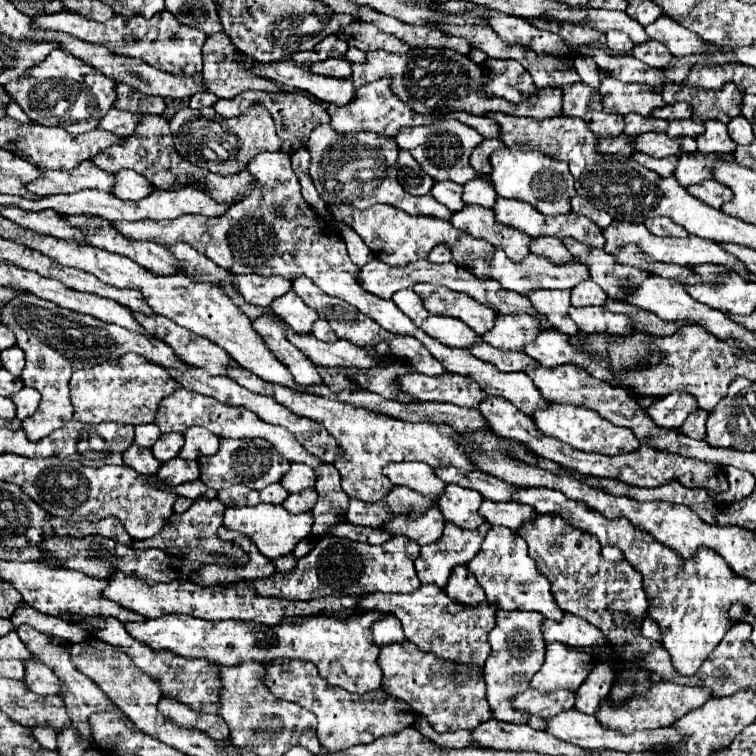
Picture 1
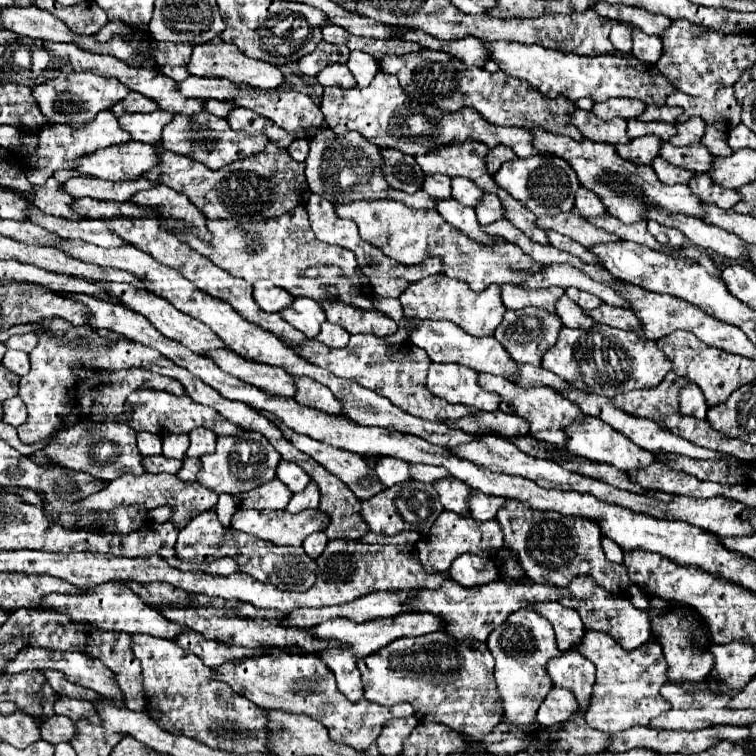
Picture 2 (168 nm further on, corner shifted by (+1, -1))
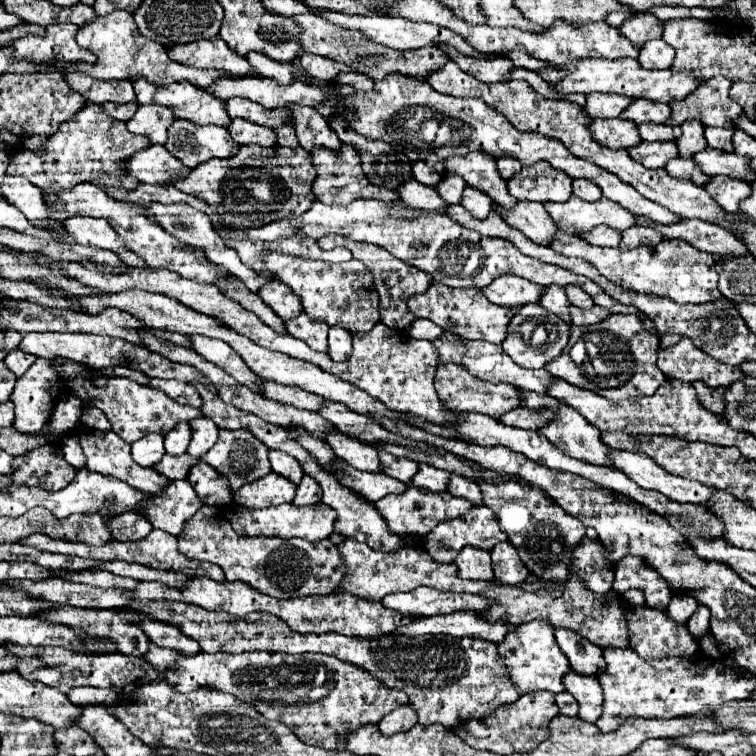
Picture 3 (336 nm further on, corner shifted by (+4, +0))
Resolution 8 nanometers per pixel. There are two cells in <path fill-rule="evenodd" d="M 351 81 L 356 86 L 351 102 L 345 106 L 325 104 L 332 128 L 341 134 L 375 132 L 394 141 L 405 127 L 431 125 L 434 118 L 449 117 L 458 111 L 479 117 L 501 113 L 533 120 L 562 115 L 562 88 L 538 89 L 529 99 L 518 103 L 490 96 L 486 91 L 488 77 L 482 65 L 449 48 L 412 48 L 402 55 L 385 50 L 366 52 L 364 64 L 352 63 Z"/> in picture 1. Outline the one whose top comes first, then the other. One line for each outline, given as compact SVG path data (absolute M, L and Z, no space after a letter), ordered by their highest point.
M412 48L402 55L374 50L366 52L364 64L352 63L351 81L356 87L381 78L391 80L391 90L409 105L411 110L422 115L432 115L433 118L449 117L458 111L479 117L488 116L489 113L501 113L533 120L562 115L562 88L538 89L529 99L518 103L490 96L486 91L488 77L482 65L476 64L468 55L459 54L449 48Z
M381 78L374 82L369 82L364 86L355 88L355 96L352 96L351 102L345 106L336 106L336 104L325 104L326 112L330 116L332 128L341 134L348 132L375 132L379 136L394 141L399 131L405 127L417 127L431 125L434 118L432 115L422 115L414 112L405 104L394 91L391 90L391 80Z

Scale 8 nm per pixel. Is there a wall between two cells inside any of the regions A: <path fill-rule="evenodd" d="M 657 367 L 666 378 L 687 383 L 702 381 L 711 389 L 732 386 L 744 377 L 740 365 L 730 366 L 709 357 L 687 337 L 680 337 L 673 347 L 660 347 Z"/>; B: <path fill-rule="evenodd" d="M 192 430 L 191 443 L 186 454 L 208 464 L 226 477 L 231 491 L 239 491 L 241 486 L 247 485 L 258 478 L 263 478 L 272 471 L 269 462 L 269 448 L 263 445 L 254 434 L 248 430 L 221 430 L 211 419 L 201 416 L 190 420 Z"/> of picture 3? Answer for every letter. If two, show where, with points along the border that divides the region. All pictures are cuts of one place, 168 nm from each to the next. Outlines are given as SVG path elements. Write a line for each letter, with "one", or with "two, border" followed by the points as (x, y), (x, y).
A: one
B: two, border (219, 429), (214, 444), (200, 459)

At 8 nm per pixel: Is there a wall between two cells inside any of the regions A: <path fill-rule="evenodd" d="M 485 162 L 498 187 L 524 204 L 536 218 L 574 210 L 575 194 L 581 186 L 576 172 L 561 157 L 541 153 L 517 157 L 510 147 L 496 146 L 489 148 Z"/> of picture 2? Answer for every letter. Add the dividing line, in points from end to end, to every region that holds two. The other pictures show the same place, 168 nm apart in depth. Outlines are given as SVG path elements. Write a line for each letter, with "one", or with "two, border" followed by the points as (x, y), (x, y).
A: two, border (516, 157), (514, 156), (506, 160), (493, 175)

